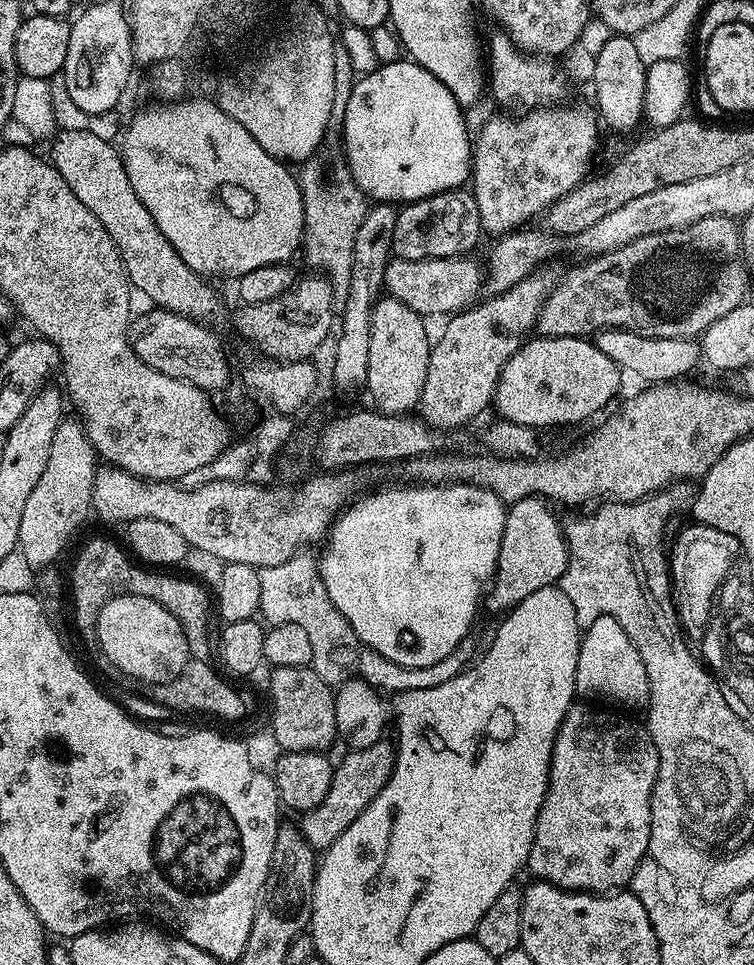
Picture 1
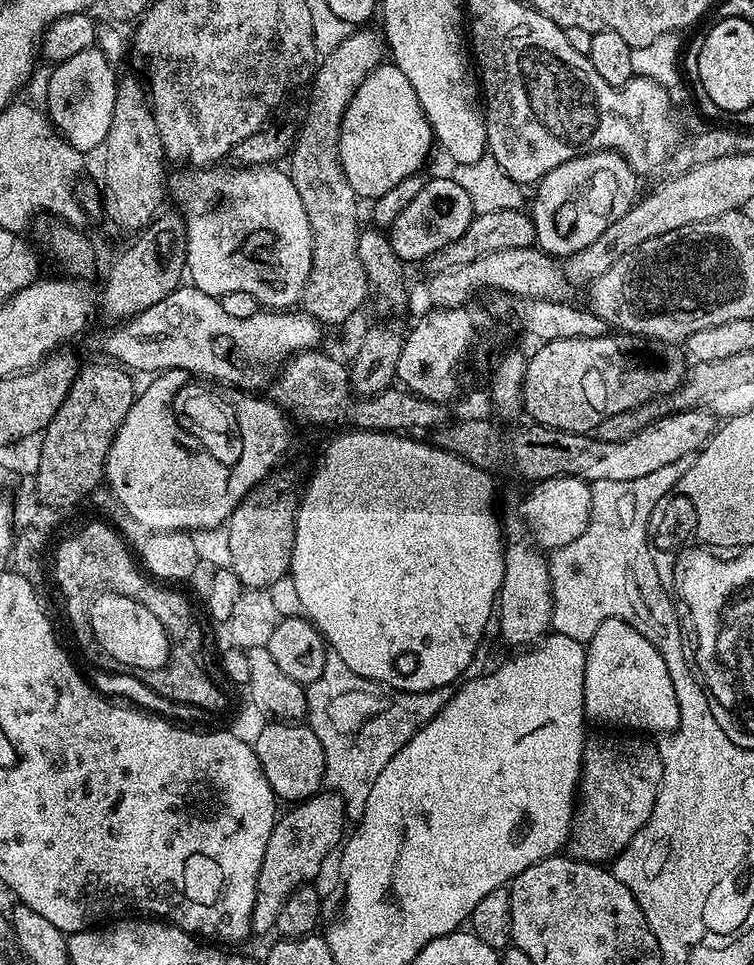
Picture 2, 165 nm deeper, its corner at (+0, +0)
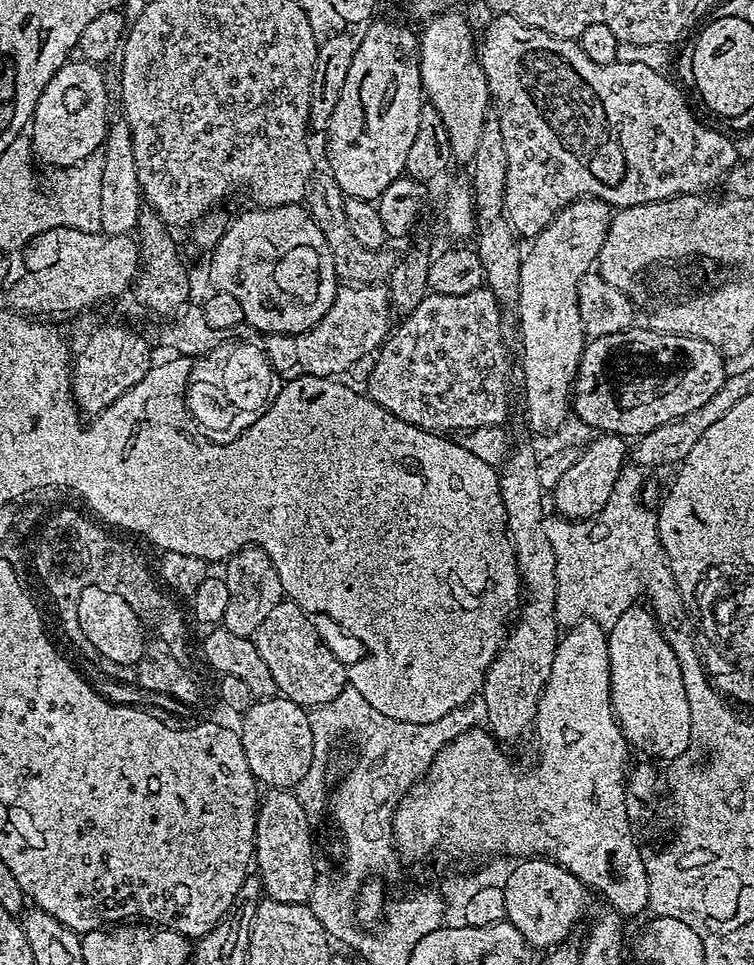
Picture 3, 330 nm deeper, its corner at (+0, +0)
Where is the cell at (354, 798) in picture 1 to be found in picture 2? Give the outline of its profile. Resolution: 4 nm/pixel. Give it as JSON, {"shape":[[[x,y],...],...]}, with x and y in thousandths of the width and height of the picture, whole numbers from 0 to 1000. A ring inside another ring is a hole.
{"shape":[[[439,819],[426,820],[410,829],[397,830],[382,842],[373,845],[366,851],[363,860],[358,864],[358,873],[353,873],[353,885],[347,889],[347,897],[342,902],[342,914],[340,915],[340,930],[337,931],[337,943],[334,944],[336,967],[361,966],[366,960],[366,948],[371,946],[371,940],[379,935],[385,925],[394,920],[414,914],[414,911],[424,904],[424,894],[452,878],[459,866],[459,842],[456,840],[456,828]]]}

